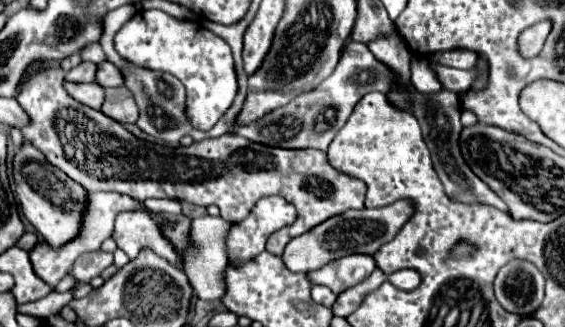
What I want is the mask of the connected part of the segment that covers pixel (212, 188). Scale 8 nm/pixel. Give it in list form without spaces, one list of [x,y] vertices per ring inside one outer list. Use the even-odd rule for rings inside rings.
[[[41,67],[21,87],[17,101],[23,107],[23,111],[29,115],[29,125],[23,127],[21,133],[23,133],[25,141],[29,141],[31,145],[39,147],[39,151],[45,153],[45,157],[51,165],[59,167],[63,173],[67,173],[73,181],[83,185],[87,191],[125,193],[125,195],[131,195],[139,203],[143,203],[149,197],[165,197],[165,199],[189,201],[193,205],[203,205],[203,207],[217,205],[221,209],[223,219],[227,219],[231,223],[243,221],[261,197],[281,195],[297,207],[297,221],[271,235],[271,239],[267,241],[267,251],[273,255],[281,255],[285,245],[293,237],[307,233],[315,225],[323,223],[327,217],[345,213],[347,209],[363,209],[365,207],[367,185],[359,183],[359,179],[355,181],[349,175],[335,171],[327,159],[327,153],[323,153],[323,151],[267,147],[267,145],[253,143],[253,141],[237,137],[237,135],[221,135],[221,137],[213,137],[213,139],[203,139],[189,147],[177,147],[177,149],[149,143],[149,141],[137,139],[121,123],[103,115],[101,111],[95,111],[87,105],[77,103],[73,97],[67,95],[63,85],[65,85],[63,69]]]

